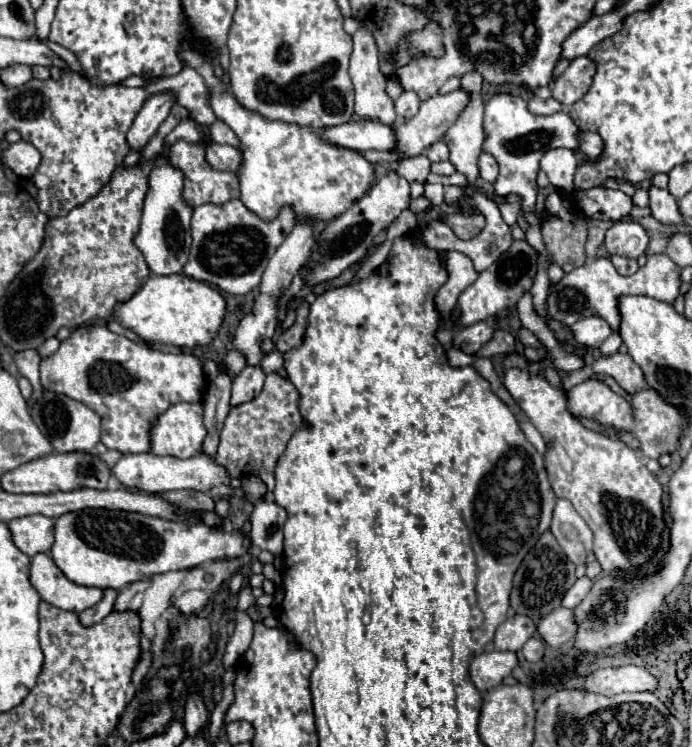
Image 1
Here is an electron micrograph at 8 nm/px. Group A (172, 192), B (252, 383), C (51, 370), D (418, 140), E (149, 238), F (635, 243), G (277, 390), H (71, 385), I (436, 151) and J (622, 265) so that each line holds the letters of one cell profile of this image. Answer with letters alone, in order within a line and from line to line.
A E
B
C H
D
F
G
I
J

